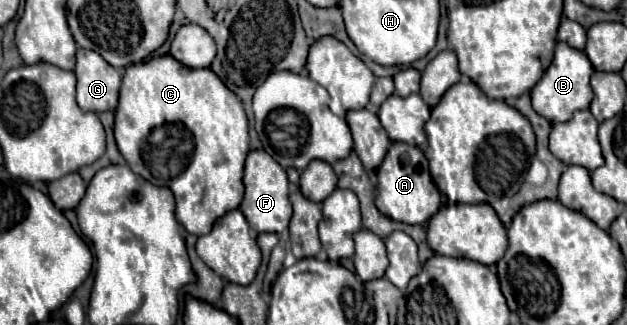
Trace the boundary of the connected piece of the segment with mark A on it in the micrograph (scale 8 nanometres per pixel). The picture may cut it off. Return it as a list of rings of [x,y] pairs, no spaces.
[[[393,142],[387,150],[387,156],[377,172],[377,196],[375,206],[381,214],[391,220],[405,224],[425,224],[441,206],[441,194],[433,186],[429,176],[429,166],[425,154],[417,146],[405,142]]]

